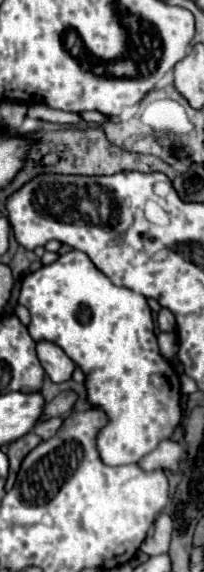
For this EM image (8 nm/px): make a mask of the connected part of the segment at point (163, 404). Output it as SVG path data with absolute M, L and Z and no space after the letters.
M71 250L59 256L57 262L41 266L31 272L21 286L19 304L31 312L29 334L33 340L51 340L85 372L87 402L101 408L107 424L97 432L95 444L99 458L107 466L135 464L145 454L153 452L159 442L171 440L175 428L181 424L181 382L173 366L163 358L153 332L151 308L143 294L119 288L101 274L85 252Z

